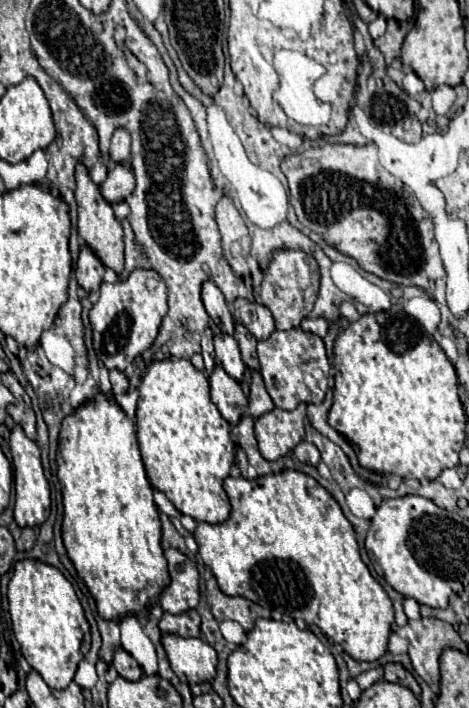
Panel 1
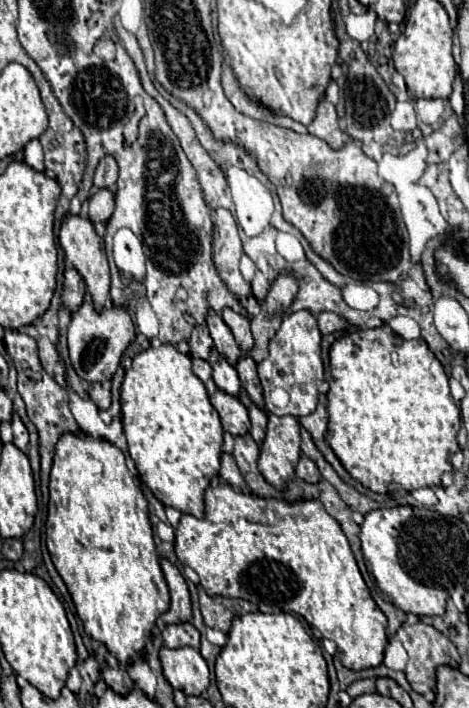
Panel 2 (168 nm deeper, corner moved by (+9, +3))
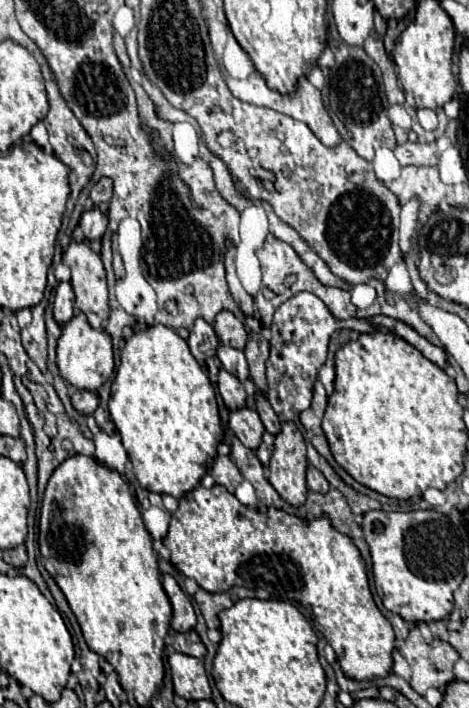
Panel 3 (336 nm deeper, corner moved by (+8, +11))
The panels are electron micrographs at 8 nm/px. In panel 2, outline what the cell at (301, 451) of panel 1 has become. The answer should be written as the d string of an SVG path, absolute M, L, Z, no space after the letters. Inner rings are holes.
M301 455L301 459L299 459L297 469L295 469L295 475L301 477L301 479L305 479L305 481L309 481L309 483L317 483L319 477L321 477L317 465L309 457L305 457L305 455Z

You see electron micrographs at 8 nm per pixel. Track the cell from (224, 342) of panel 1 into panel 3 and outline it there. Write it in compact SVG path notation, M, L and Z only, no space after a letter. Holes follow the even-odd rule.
M226 369L220 371L218 375L218 391L222 395L224 405L234 411L240 407L246 407L246 391L244 385L240 381L236 381L236 377L232 377Z

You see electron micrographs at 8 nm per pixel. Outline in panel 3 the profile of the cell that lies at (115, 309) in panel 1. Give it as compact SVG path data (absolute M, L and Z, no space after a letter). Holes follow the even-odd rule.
M78 313L72 321L68 321L68 325L62 327L62 335L56 347L56 363L60 377L68 387L76 387L80 391L96 391L104 381L110 379L114 371L114 353L110 337L102 331L88 327L84 317L80 317Z

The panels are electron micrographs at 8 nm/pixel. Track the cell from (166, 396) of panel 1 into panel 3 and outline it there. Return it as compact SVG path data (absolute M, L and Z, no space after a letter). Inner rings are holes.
M150 325L148 329L136 331L130 339L126 339L120 353L120 367L112 381L108 411L112 423L116 425L116 431L122 437L128 459L134 465L134 475L140 487L180 499L192 491L212 467L216 447L222 441L216 393L208 375L192 357L188 343L174 329L166 325Z

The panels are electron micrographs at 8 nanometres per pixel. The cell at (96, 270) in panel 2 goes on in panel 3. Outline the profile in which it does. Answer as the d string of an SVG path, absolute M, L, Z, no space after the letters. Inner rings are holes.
M70 243L64 251L62 261L72 271L72 291L76 295L76 309L86 315L92 329L102 329L110 317L106 271L100 255L96 255L88 243Z

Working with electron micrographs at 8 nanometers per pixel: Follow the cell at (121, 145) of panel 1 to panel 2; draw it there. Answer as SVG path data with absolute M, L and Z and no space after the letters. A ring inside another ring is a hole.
M105 155L95 169L95 185L97 187L113 187L117 183L119 167L113 155Z

